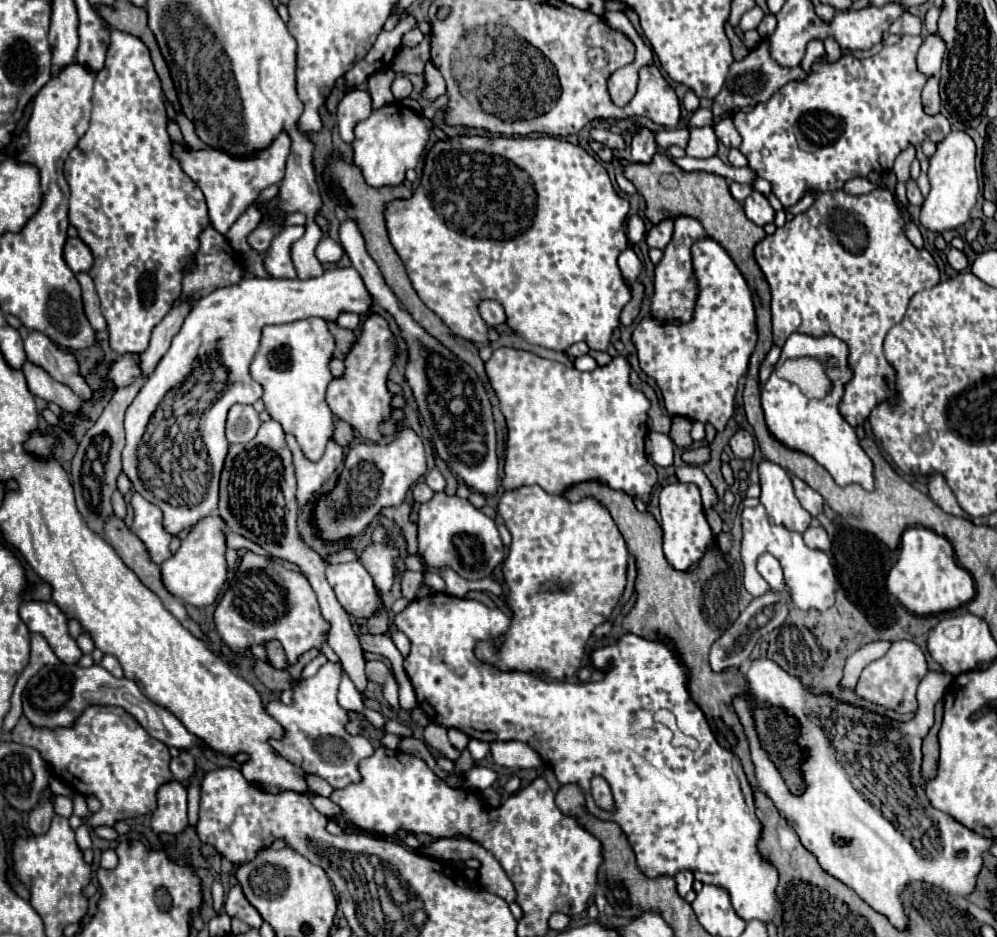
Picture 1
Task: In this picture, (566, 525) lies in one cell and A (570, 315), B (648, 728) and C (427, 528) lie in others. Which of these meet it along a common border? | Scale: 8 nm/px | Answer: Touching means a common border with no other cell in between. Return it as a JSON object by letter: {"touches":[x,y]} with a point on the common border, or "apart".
{"A":"apart","B":{"touches":[513,669]},"C":{"touches":[505,557]}}

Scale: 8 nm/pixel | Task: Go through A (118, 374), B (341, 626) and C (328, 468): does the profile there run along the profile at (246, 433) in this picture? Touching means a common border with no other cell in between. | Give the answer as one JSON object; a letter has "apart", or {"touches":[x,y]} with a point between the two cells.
{"A":"apart","B":{"touches":[250,440]},"C":"apart"}

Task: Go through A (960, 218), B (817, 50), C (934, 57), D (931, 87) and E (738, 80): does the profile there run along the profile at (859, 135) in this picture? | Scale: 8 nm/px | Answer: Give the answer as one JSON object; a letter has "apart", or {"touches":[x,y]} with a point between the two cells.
{"A":{"touches":[944,138]},"B":{"touches":[814,65]},"C":{"touches":[916,60]},"D":{"touches":[923,105]},"E":{"touches":[780,88]}}

